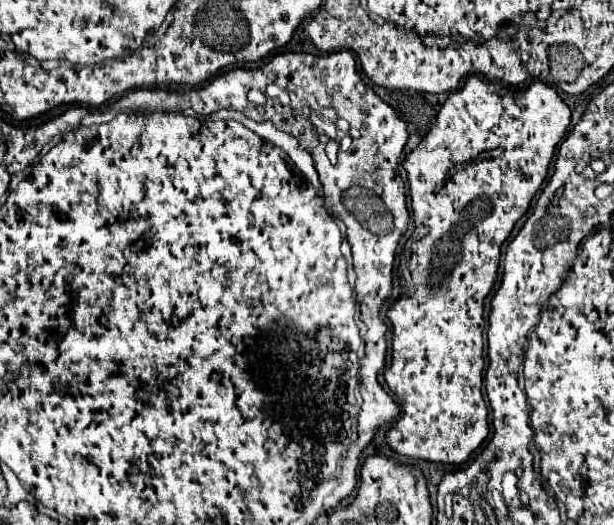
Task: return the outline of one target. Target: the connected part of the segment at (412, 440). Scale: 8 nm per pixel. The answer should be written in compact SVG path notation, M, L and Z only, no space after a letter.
M470 76L460 90L448 96L434 128L404 158L414 230L406 242L412 252L410 278L400 280L402 292L386 312L392 324L392 364L384 372L384 380L402 408L402 414L384 434L392 452L404 458L460 466L486 440L490 430L488 406L482 396L484 300L498 278L500 246L544 184L554 148L568 124L570 108L552 86L540 80L510 86Z

